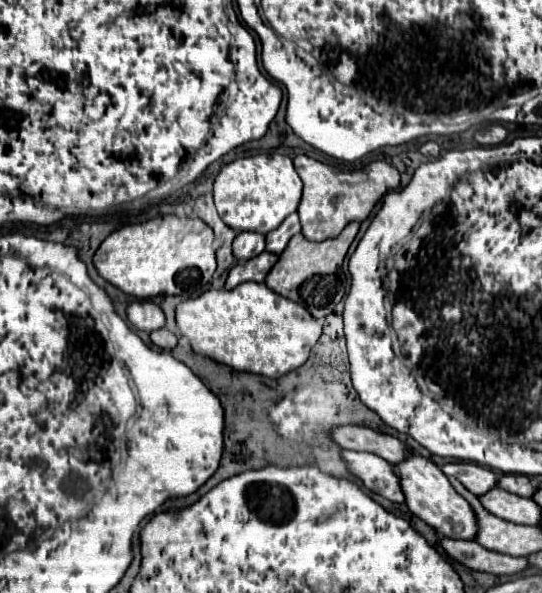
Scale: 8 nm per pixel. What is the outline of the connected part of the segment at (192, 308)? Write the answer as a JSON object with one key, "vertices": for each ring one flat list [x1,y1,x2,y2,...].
{"vertices":[[243,283,233,291,209,289,197,299,177,305,177,327,189,337,195,353,225,363,235,371,247,371,279,379,301,367,311,347,321,337,321,325,301,305,267,289,265,283]]}

